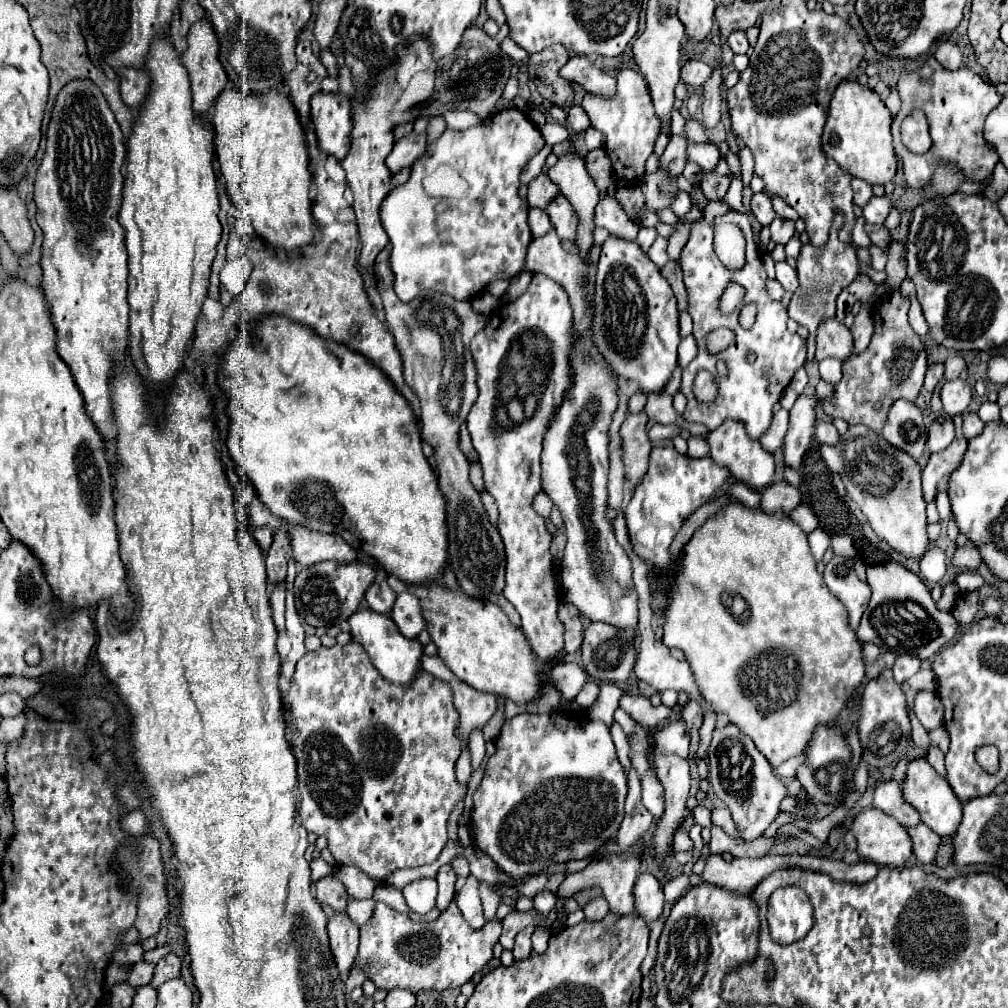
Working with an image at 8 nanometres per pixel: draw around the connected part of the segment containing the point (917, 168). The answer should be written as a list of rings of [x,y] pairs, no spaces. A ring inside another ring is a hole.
[[[928,57],[924,61],[916,61],[908,65],[900,75],[896,89],[900,91],[900,97],[902,97],[902,109],[894,117],[892,137],[894,137],[896,155],[904,163],[906,183],[912,189],[920,189],[930,179],[930,171],[942,161],[956,163],[968,175],[968,179],[984,183],[988,175],[994,171],[994,165],[1000,161],[996,155],[996,149],[988,145],[982,133],[988,113],[1000,103],[996,85],[992,85],[990,81],[984,81],[980,75],[976,75],[968,67],[948,71],[942,65],[938,65],[934,57]],[[916,109],[926,115],[930,125],[932,149],[926,155],[916,155],[908,151],[900,141],[900,123],[904,121],[904,117],[908,117]]]

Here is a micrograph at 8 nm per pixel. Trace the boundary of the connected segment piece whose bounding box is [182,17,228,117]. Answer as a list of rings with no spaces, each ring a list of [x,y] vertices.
[[[200,19],[198,23],[194,23],[190,27],[190,33],[188,33],[188,47],[184,51],[184,63],[190,71],[190,81],[192,81],[192,99],[194,99],[194,111],[204,117],[208,107],[212,105],[212,101],[218,97],[218,93],[226,87],[228,83],[228,75],[218,59],[218,53],[220,53],[220,43],[218,43],[218,35],[216,31],[212,29],[212,23],[210,19]]]

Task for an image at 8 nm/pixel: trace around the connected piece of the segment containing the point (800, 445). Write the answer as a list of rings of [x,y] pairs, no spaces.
[[[800,395],[790,409],[790,427],[784,439],[784,461],[790,467],[800,467],[802,457],[814,439],[818,401],[816,395]]]

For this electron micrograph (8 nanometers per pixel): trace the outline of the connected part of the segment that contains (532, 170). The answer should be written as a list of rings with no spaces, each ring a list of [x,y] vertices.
[[[544,145],[544,149],[524,167],[524,171],[522,171],[522,175],[520,175],[520,181],[524,183],[524,185],[528,185],[536,175],[540,175],[542,173],[542,167],[544,167],[544,161],[546,161],[546,157],[552,153],[552,147],[550,145]]]

